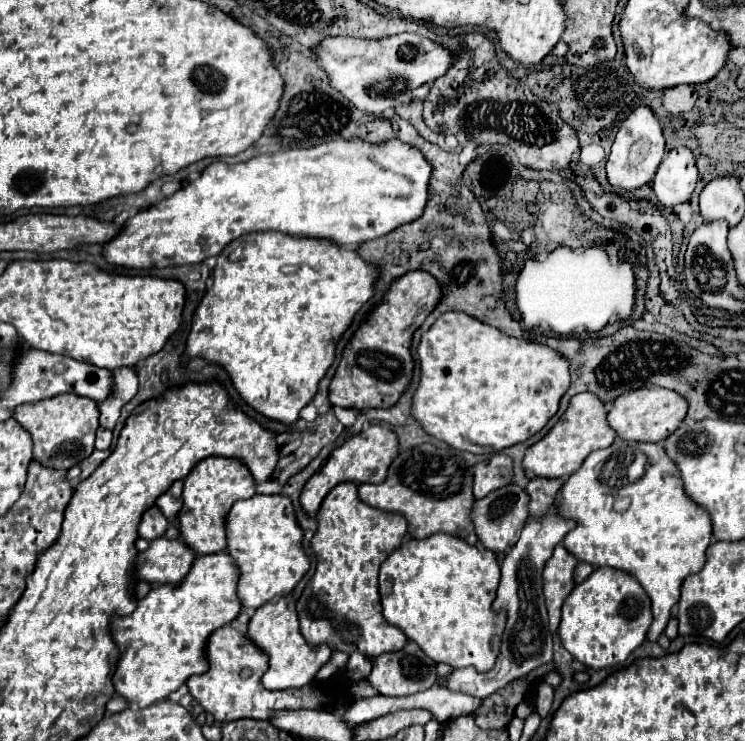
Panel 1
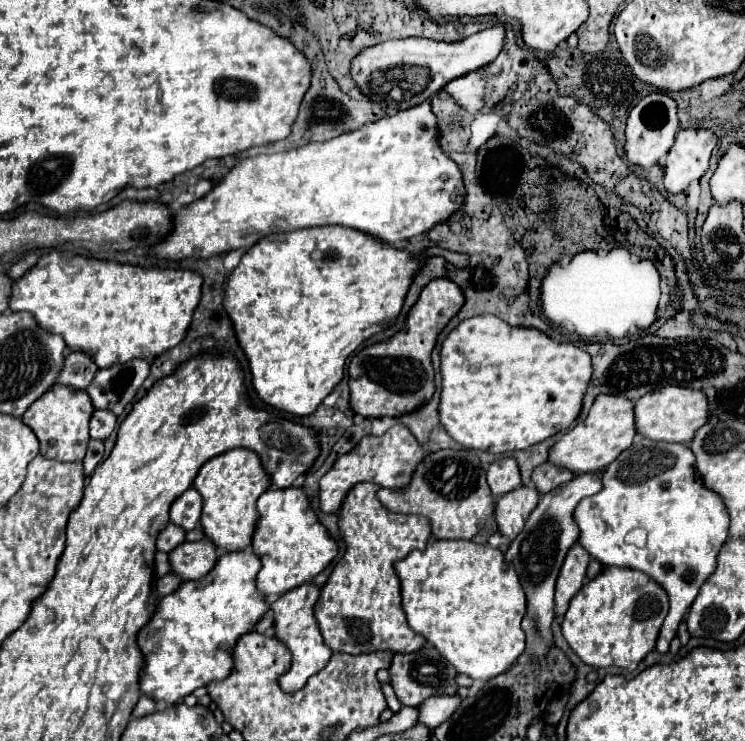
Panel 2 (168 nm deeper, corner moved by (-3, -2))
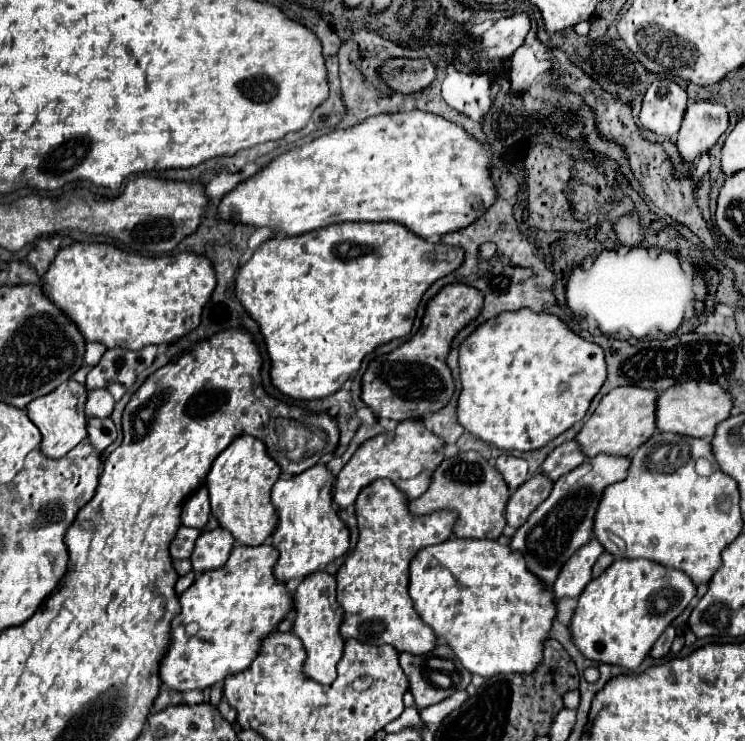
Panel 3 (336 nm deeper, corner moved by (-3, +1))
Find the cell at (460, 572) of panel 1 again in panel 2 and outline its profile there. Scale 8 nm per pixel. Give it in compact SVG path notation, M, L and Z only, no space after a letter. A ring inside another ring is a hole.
M435 538L435 540L427 542L425 550L413 550L413 552L409 552L407 558L395 562L395 574L401 582L401 606L403 606L403 612L407 616L409 626L417 634L421 634L429 644L433 644L439 650L439 654L457 668L457 672L467 674L473 680L491 680L493 676L499 676L501 672L505 672L521 656L521 652L525 648L525 634L521 632L519 624L525 616L525 594L523 594L523 588L519 584L517 572L505 564L503 552L499 548L491 548L489 544L473 544L469 540L437 540Z

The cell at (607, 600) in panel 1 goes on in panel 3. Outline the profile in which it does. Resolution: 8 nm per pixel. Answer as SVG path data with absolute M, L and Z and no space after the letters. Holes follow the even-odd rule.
M615 559L613 565L597 579L591 579L581 593L569 631L587 659L633 671L695 595L695 583L679 569L649 559Z

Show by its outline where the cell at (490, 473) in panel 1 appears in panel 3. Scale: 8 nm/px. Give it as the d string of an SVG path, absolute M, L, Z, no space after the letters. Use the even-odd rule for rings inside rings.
M503 453L499 459L497 459L497 465L499 473L503 475L505 483L509 485L511 491L515 491L525 479L527 479L527 461L521 459L521 457L515 457L515 455L509 455L509 453Z

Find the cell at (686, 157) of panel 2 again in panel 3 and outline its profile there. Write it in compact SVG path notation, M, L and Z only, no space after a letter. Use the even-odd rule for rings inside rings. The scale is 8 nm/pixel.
M713 101L691 103L685 111L685 119L677 135L677 147L683 161L691 163L703 155L703 151L709 151L727 127L729 115L725 105Z

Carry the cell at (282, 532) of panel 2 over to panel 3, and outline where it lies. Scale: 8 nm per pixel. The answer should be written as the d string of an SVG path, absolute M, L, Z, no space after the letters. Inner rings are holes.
M317 463L299 475L279 479L273 485L271 501L279 513L279 525L271 535L273 547L279 551L275 575L279 581L293 577L307 577L327 563L341 557L349 549L349 529L333 509L333 483L335 475Z

